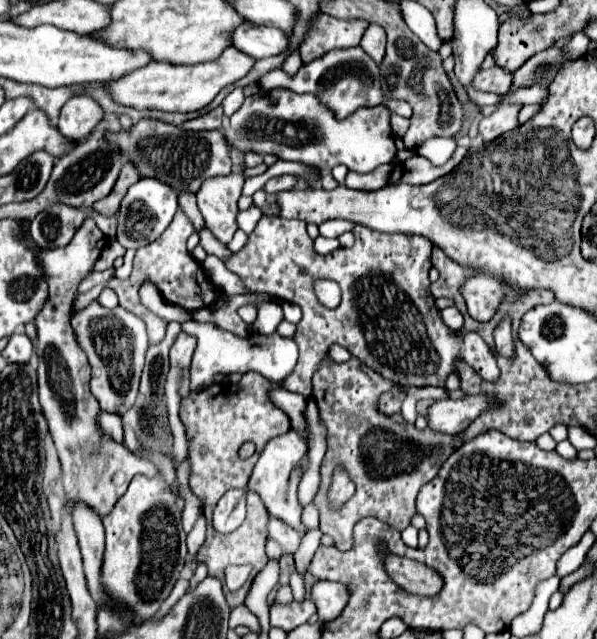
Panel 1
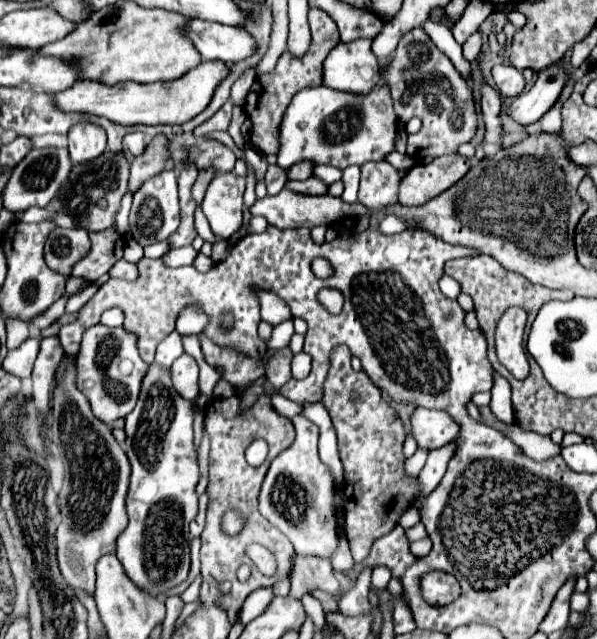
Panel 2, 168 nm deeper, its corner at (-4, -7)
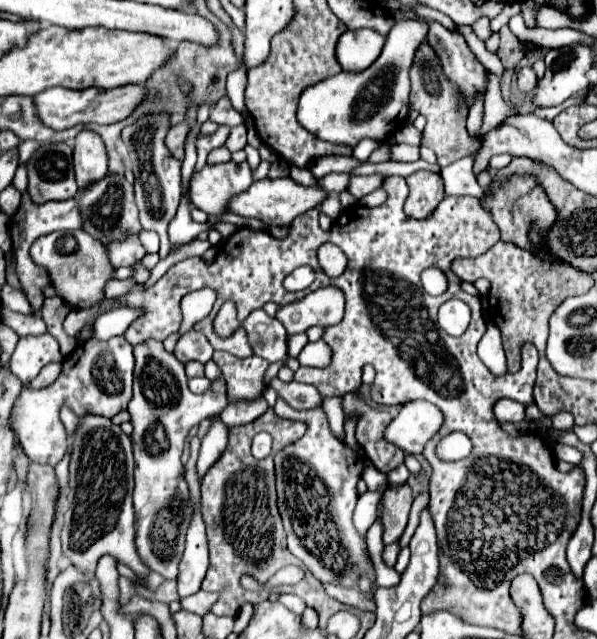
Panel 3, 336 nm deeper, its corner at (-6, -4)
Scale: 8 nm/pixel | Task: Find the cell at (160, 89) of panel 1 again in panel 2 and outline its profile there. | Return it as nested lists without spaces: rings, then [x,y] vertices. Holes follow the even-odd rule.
[[[202,61],[196,69],[184,73],[176,81],[156,81],[156,83],[132,83],[124,81],[118,85],[100,85],[96,81],[74,83],[72,87],[54,93],[52,103],[62,113],[90,113],[96,117],[106,117],[120,125],[160,125],[160,123],[186,123],[206,109],[216,85],[228,75],[228,67],[222,61]]]

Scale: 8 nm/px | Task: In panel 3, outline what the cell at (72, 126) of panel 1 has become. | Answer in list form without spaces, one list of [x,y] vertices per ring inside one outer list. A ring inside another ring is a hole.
[[[82,130],[76,136],[74,170],[76,170],[78,188],[88,186],[90,182],[96,182],[98,178],[104,178],[104,174],[108,172],[106,146],[96,132]]]

